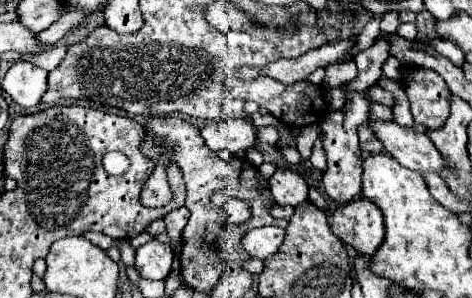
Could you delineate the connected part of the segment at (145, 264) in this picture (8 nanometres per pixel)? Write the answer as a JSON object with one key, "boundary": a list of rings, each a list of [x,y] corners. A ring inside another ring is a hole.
{"boundary":[[[151,240],[145,246],[137,248],[135,252],[135,268],[141,278],[147,280],[165,280],[171,272],[173,264],[173,250],[165,242]]]}

